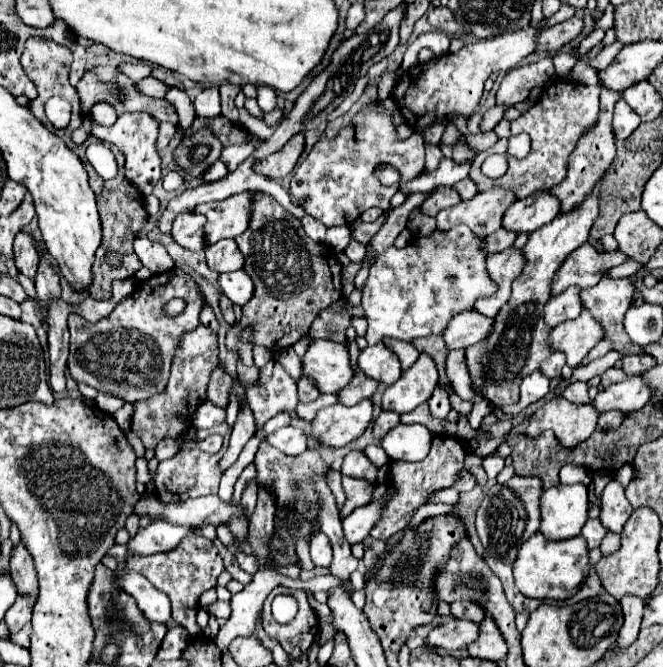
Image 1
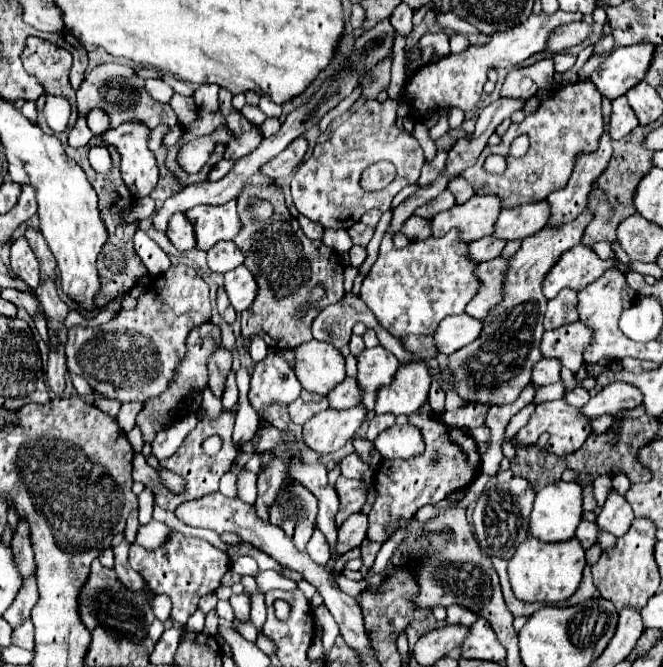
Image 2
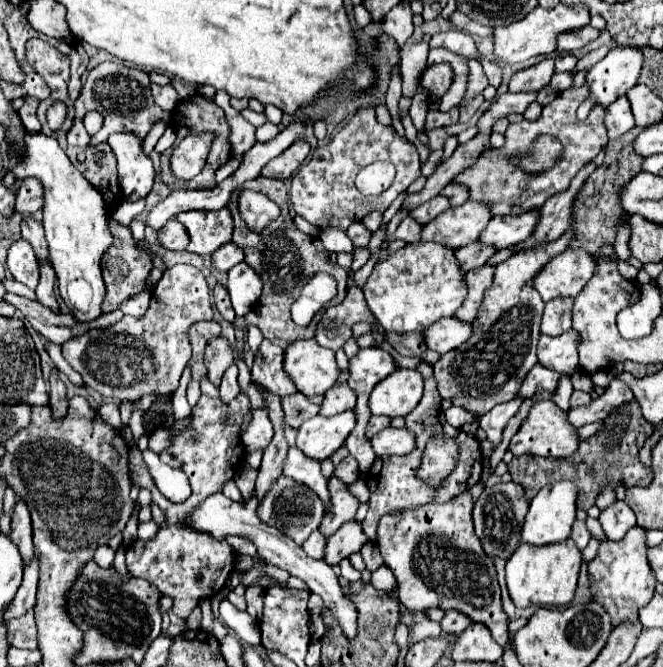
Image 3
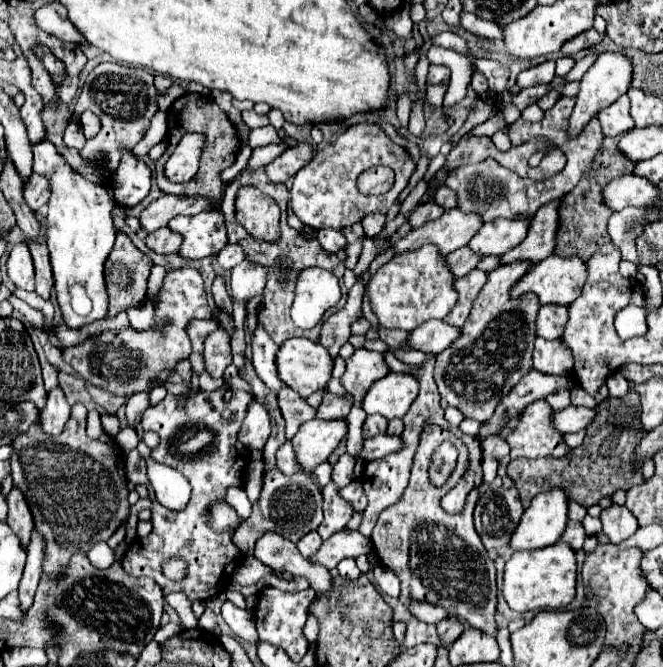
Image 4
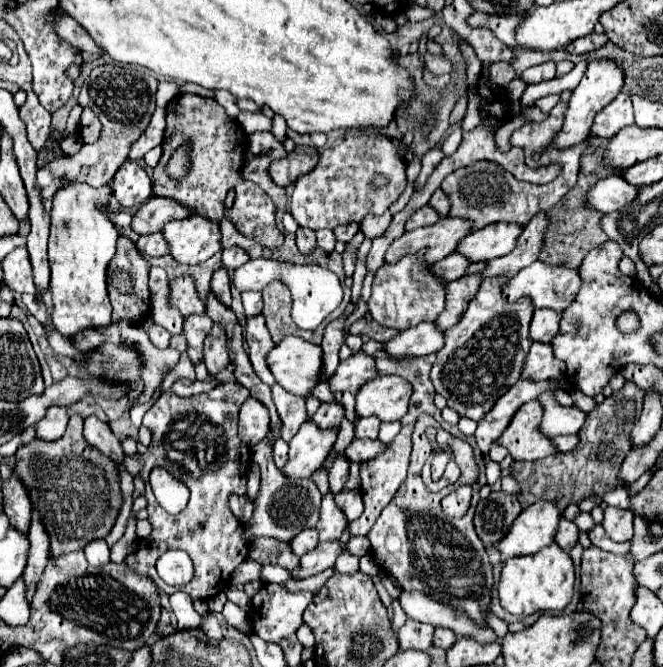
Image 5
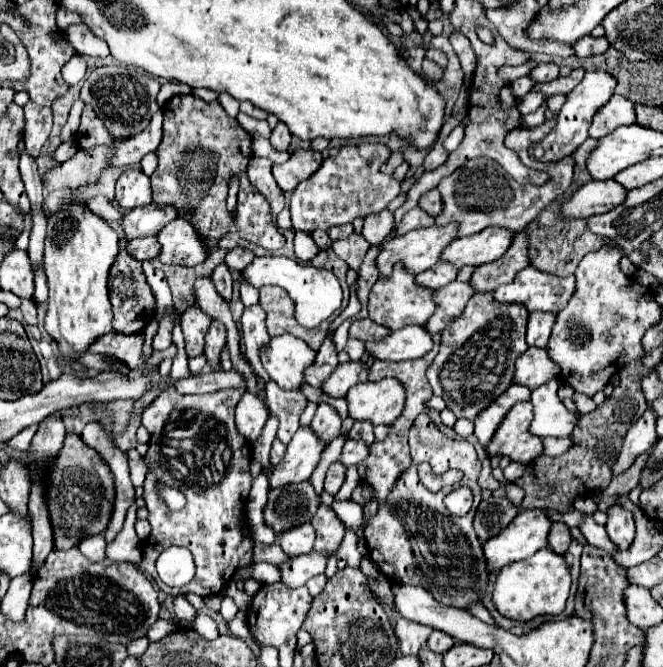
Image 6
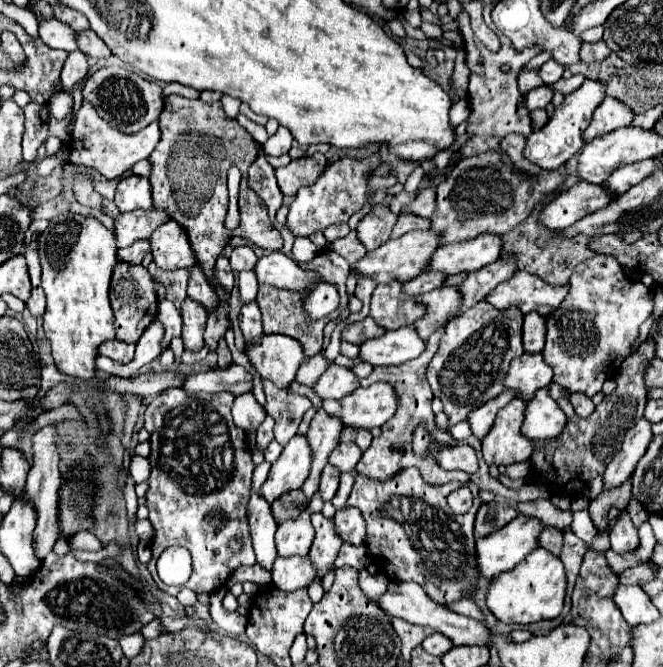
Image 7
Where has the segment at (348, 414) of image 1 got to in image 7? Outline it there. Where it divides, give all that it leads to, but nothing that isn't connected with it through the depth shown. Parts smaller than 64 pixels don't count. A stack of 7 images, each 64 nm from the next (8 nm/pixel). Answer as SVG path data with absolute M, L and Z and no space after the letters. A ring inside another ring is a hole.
M294 436L282 450L280 458L272 464L266 482L258 494L272 504L290 490L298 490L310 472L310 444L306 436Z

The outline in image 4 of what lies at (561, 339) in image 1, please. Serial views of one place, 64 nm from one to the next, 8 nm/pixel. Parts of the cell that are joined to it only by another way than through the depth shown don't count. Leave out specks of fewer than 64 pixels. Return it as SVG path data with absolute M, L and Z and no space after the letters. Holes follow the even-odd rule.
M536 338L532 368L542 374L570 374L570 352L558 340L548 342L544 338Z

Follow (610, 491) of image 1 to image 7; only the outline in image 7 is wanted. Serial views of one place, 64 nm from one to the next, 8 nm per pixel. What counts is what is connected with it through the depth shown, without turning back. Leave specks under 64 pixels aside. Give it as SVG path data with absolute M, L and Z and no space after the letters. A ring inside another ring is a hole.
M626 514L626 518L620 518L612 532L610 532L610 544L612 544L612 550L616 554L626 554L626 552L634 552L640 544L640 538L638 538L638 530L632 526L630 522L630 516Z

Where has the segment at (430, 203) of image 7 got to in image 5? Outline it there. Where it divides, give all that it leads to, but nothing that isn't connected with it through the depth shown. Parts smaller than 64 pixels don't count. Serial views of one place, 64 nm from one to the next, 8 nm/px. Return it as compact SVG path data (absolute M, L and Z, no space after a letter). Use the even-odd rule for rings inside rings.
M440 188L432 194L432 198L428 200L428 204L440 214L440 218L444 218L448 214L448 210L450 210L450 200L446 198L446 194L442 194Z

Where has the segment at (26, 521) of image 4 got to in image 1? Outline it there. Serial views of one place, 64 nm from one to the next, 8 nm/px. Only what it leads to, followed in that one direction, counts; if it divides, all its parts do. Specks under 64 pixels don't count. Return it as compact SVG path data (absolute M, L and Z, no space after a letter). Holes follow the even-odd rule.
M22 540L12 548L10 574L12 574L14 582L16 582L18 592L22 592L22 594L36 594L38 592L34 562L32 562L32 556L26 550L26 546L24 546Z

